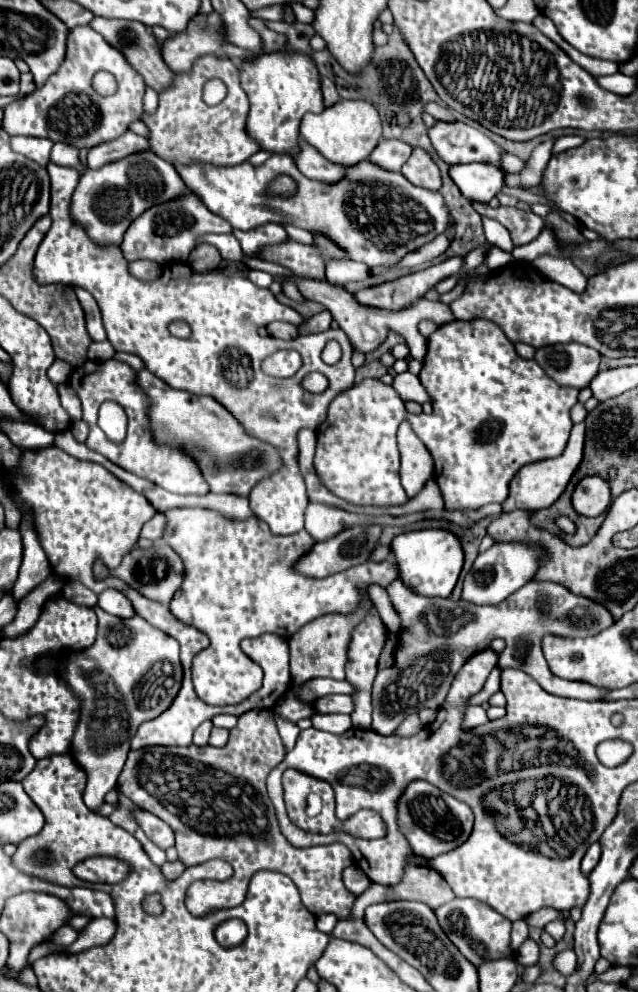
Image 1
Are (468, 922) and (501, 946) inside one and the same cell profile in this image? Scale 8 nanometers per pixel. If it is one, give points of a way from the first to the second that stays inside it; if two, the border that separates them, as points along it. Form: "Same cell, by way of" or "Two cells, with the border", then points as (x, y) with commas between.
Same cell, by way of (481, 933)

